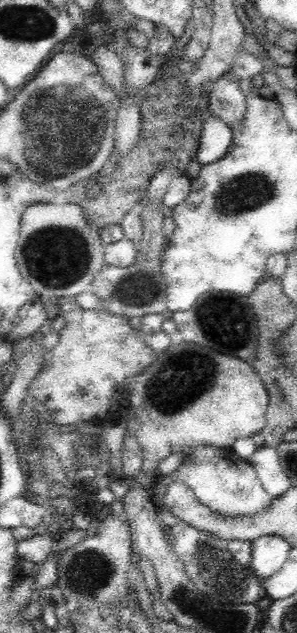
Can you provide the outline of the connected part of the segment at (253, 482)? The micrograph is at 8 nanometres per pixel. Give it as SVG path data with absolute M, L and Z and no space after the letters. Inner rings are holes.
M197 445L197 447L191 447L181 465L174 471L173 480L186 483L203 505L229 517L259 513L267 509L273 499L259 481L255 467L248 460L239 457L232 446Z

